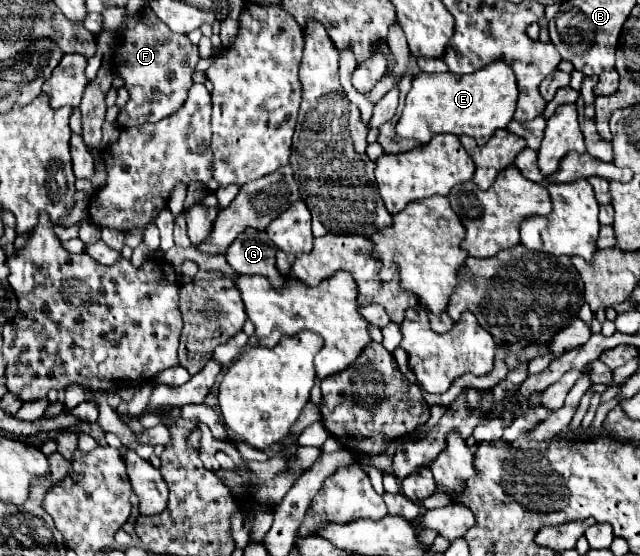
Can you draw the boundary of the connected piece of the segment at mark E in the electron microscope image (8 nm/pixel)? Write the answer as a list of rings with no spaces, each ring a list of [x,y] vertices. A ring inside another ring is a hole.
[[[496,61],[470,75],[456,73],[420,73],[412,81],[412,89],[406,95],[396,133],[406,139],[418,139],[426,145],[438,133],[470,135],[476,143],[484,145],[496,129],[504,129],[514,115],[518,101],[518,85],[512,67]]]

